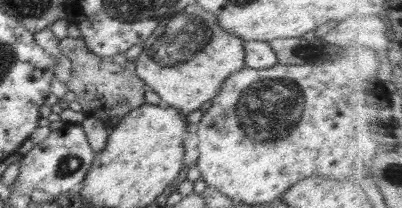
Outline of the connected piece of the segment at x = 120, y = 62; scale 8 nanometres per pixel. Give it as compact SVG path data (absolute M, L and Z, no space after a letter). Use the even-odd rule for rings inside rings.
M66 37L58 41L60 52L70 61L72 77L66 89L74 93L87 117L99 119L108 129L114 129L131 110L146 104L146 85L135 73L135 62L125 54L111 57L94 56L81 38Z

